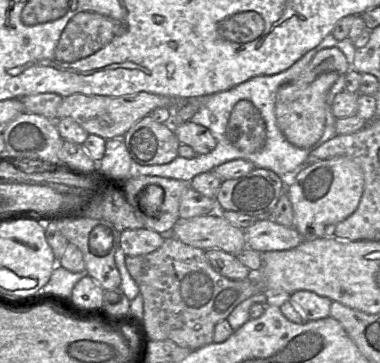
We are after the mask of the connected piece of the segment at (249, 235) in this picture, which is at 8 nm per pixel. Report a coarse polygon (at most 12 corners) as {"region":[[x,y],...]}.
{"region":[[271,218],[244,233],[259,253],[291,250],[303,242],[294,227]]}

